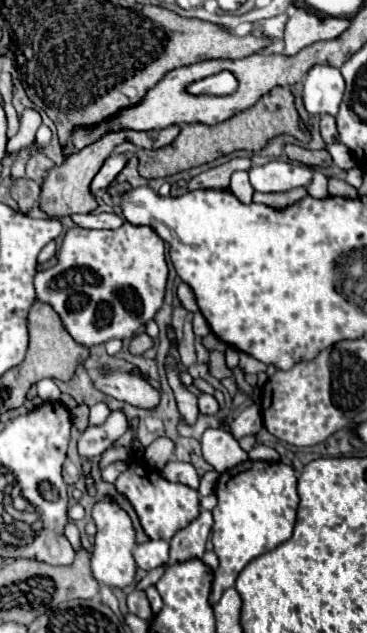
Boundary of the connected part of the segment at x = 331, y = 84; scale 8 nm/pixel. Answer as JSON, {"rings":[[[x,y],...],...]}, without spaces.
{"rings":[[[315,65],[309,69],[303,81],[303,101],[311,115],[337,115],[339,103],[345,91],[343,75],[337,67]]]}

